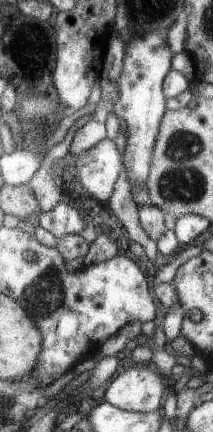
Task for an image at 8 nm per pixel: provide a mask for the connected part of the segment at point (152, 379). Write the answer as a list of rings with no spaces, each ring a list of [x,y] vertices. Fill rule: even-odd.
[[[136,364],[115,377],[104,400],[114,407],[134,413],[150,413],[162,405],[164,377],[145,364]]]

